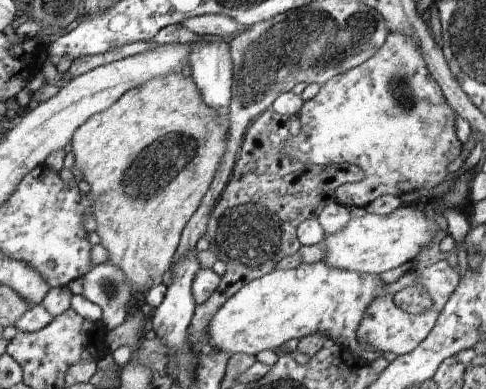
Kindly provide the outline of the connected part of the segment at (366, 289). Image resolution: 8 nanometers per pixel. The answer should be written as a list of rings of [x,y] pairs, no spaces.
[[[323,260],[313,263],[301,263],[292,269],[275,269],[269,274],[251,280],[238,290],[219,308],[219,312],[211,318],[209,338],[214,348],[227,354],[251,354],[256,356],[261,350],[278,351],[288,340],[301,340],[312,334],[321,334],[331,338],[340,347],[357,348],[357,330],[365,318],[367,308],[379,294],[383,294],[383,286],[387,286],[379,274],[365,274],[353,270],[339,270],[327,266]]]

